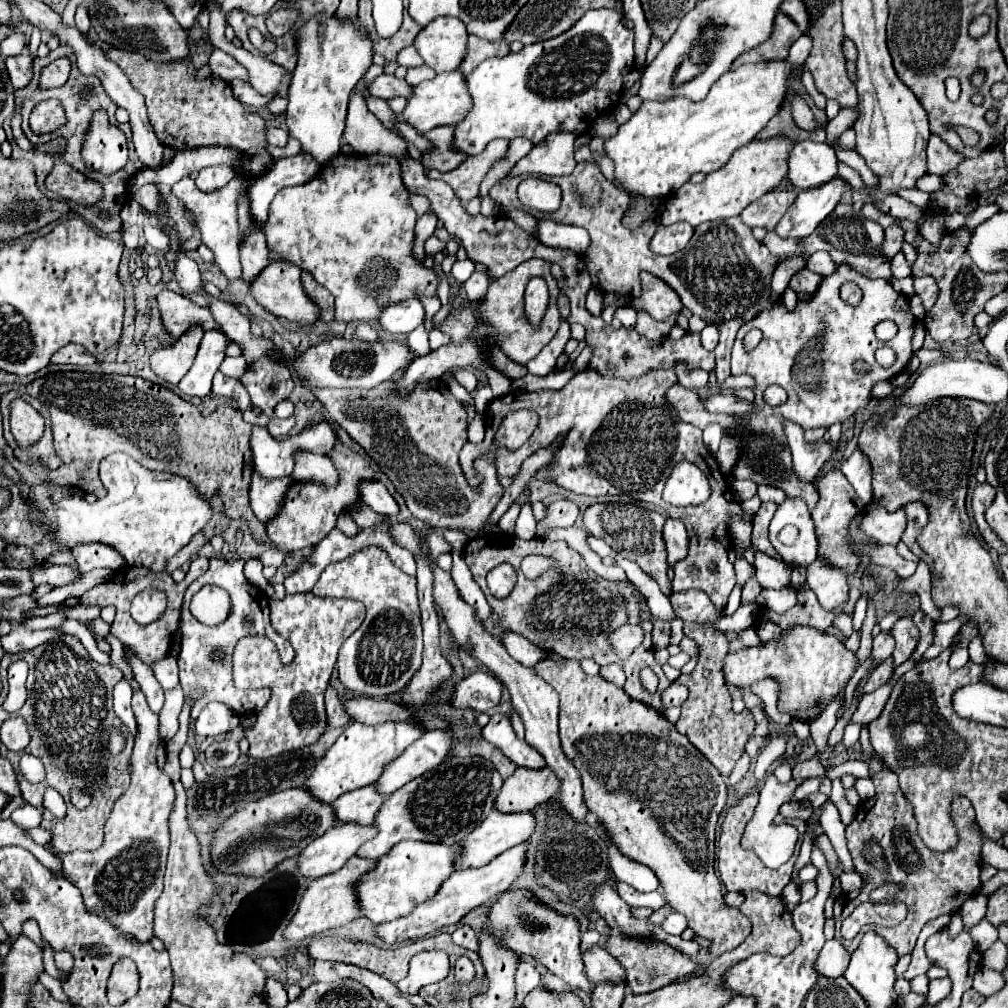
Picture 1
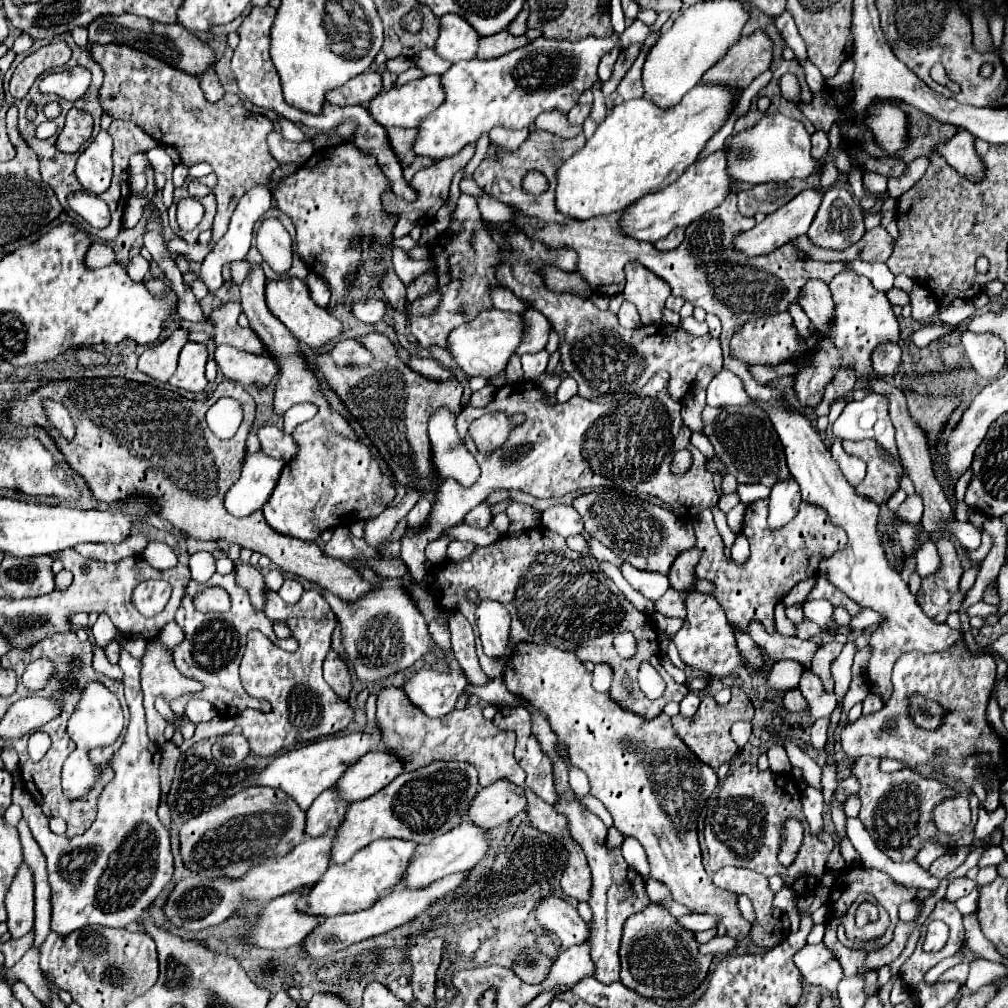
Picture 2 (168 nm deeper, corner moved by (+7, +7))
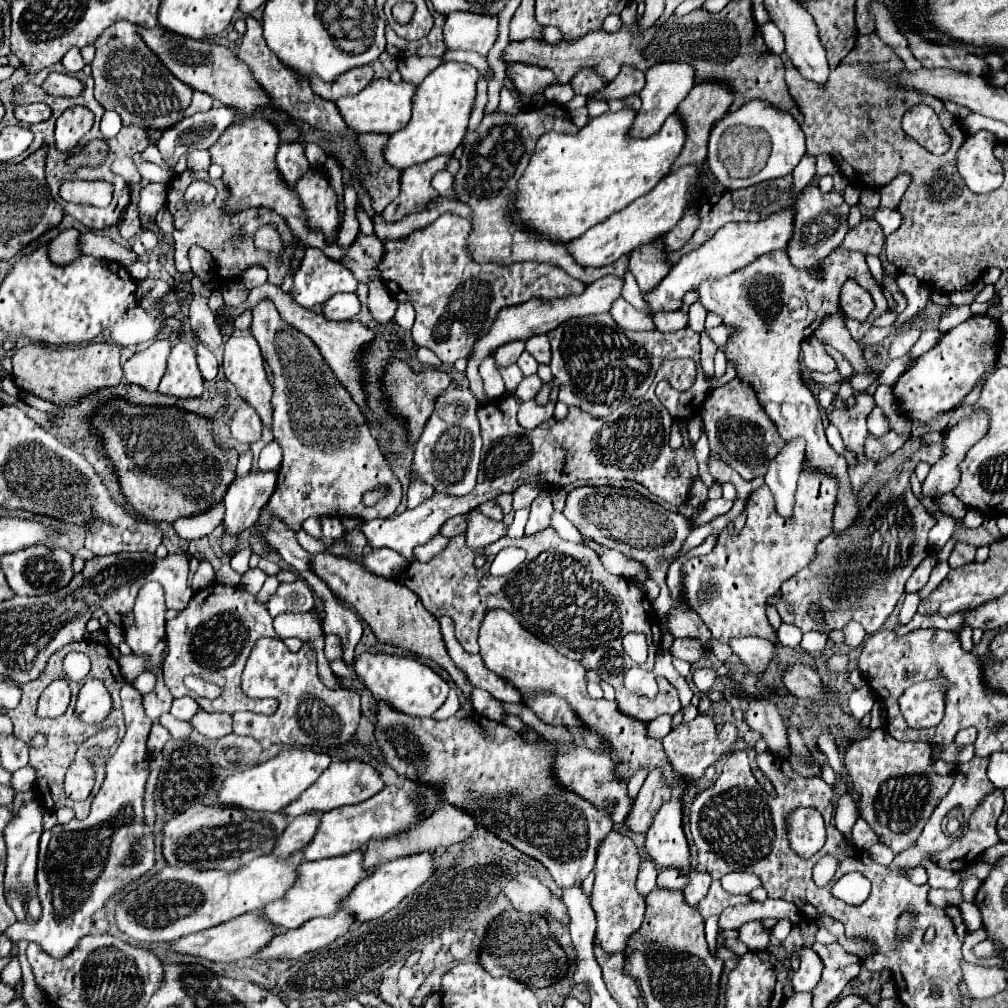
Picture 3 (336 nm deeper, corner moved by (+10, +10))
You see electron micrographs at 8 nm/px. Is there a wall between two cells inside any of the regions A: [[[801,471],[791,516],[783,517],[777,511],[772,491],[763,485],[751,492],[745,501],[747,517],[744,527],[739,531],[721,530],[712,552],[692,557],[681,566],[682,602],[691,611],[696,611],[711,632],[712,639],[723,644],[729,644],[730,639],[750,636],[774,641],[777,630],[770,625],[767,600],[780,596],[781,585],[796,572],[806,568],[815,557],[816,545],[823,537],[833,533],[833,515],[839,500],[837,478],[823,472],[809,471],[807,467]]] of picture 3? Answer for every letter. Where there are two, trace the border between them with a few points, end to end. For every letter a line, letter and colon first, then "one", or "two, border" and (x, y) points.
A: one

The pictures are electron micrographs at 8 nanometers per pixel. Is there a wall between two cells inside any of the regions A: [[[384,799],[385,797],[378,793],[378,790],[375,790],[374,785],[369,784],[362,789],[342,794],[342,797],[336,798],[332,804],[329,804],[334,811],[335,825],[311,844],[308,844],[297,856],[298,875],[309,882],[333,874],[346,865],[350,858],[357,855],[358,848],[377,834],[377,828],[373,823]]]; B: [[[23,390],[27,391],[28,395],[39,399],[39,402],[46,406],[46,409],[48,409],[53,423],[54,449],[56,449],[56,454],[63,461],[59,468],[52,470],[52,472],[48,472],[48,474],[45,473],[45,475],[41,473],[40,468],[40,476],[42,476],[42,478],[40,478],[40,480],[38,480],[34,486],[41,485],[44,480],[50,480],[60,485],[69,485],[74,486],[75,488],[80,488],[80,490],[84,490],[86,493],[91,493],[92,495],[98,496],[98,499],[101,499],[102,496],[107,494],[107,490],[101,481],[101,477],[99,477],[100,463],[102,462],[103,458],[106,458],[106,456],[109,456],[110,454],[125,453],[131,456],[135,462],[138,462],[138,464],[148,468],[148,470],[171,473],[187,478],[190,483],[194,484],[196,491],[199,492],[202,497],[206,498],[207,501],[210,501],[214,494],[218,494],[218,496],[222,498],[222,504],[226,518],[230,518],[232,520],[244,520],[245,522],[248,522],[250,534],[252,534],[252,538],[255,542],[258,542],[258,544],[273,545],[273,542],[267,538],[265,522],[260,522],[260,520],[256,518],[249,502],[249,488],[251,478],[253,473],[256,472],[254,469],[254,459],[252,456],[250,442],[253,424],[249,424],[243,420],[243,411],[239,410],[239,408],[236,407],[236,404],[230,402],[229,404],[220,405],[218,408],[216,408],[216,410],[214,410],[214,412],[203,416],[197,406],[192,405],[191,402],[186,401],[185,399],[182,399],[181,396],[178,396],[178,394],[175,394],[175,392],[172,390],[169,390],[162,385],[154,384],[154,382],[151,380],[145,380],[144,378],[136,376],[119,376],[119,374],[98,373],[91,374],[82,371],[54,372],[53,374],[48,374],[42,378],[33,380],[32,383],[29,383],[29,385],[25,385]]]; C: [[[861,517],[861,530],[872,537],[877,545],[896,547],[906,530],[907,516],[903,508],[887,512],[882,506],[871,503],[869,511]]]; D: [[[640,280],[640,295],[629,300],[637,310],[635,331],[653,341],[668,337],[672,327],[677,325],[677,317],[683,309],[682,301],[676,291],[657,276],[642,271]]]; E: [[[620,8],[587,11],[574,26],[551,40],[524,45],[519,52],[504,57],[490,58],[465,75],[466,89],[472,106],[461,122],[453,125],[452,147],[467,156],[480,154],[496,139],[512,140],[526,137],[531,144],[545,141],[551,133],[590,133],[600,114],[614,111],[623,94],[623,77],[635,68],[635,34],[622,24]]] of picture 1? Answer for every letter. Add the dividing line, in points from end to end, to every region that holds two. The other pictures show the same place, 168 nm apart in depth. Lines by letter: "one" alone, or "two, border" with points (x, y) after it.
A: two, border (335, 825), (347, 822), (372, 825)
B: one
C: one
D: two, border (637, 311), (643, 310), (655, 320), (665, 319), (676, 312), (679, 314)
E: one

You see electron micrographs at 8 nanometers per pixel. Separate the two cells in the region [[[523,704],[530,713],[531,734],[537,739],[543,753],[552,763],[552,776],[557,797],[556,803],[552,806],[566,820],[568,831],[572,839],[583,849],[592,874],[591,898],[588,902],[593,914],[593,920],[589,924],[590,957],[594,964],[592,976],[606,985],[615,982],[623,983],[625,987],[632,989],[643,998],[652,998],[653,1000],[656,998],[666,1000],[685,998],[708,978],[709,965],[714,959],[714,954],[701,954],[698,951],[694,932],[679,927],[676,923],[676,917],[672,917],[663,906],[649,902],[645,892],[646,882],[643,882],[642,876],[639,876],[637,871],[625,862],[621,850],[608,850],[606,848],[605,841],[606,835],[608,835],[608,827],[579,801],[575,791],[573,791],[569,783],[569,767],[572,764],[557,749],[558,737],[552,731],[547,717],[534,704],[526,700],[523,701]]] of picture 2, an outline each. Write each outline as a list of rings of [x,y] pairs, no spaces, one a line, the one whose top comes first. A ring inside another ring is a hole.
[[[526,700],[523,701],[523,704],[530,713],[531,734],[537,739],[543,753],[552,763],[552,776],[557,797],[556,803],[552,806],[566,820],[568,831],[572,839],[583,849],[592,874],[591,898],[588,902],[593,914],[593,920],[589,924],[590,957],[594,964],[592,976],[601,983],[611,985],[611,983],[620,982],[620,955],[618,951],[623,924],[630,915],[645,909],[650,904],[645,892],[646,882],[643,882],[642,876],[639,876],[637,871],[625,862],[620,849],[608,850],[606,848],[608,827],[579,801],[573,791],[569,783],[569,767],[572,764],[557,749],[558,737],[552,731],[547,717],[534,704]]]
[[[650,903],[630,915],[620,939],[620,983],[643,998],[676,1000],[685,998],[708,978],[714,954],[701,954],[694,932],[679,927],[660,904]]]

